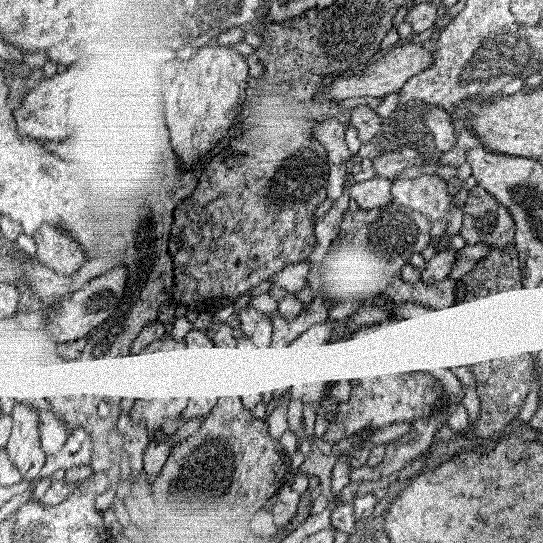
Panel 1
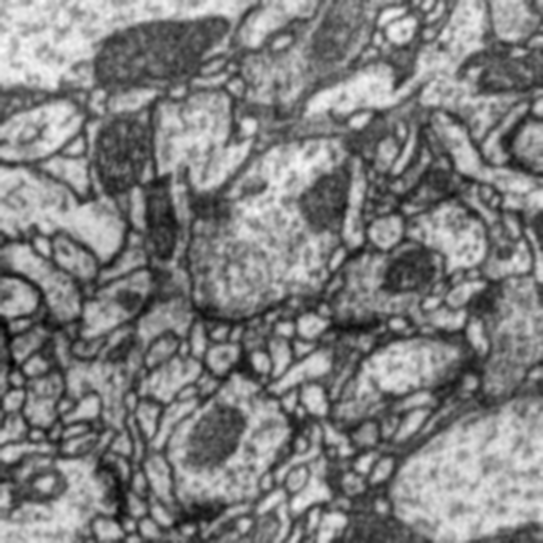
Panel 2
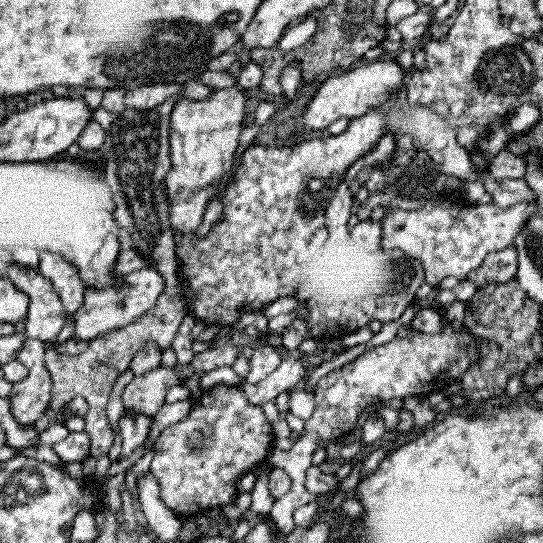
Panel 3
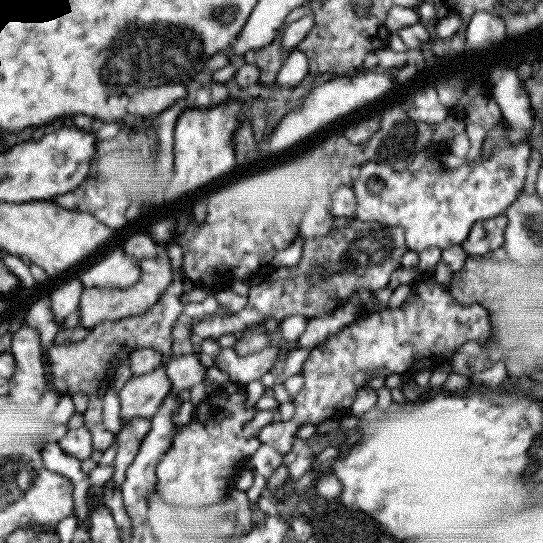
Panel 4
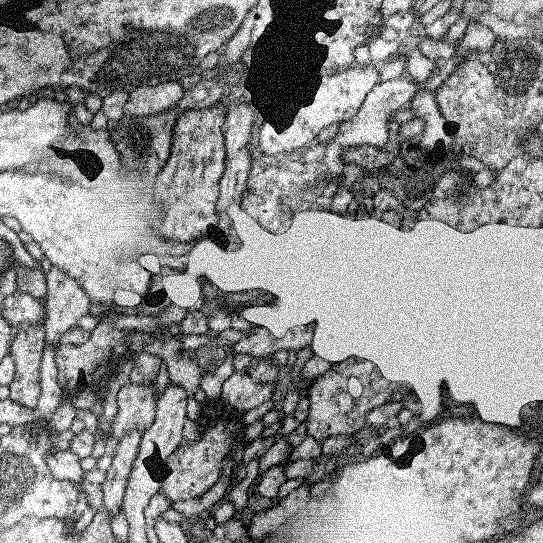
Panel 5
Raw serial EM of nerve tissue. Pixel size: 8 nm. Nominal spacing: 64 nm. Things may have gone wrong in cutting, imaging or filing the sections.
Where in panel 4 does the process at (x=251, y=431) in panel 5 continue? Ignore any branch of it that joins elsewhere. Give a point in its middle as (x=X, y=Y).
(x=255, y=391)

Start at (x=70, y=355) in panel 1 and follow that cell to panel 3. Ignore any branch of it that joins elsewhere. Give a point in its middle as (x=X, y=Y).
(x=73, y=349)

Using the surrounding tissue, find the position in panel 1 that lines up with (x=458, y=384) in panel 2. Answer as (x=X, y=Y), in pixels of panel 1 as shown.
(x=445, y=420)

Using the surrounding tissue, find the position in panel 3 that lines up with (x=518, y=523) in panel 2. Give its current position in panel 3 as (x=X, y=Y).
(x=503, y=528)

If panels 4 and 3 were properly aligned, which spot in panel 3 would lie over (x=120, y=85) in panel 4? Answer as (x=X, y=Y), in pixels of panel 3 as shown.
(x=119, y=83)

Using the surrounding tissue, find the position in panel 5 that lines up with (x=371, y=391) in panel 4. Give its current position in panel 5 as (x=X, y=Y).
(x=381, y=412)

